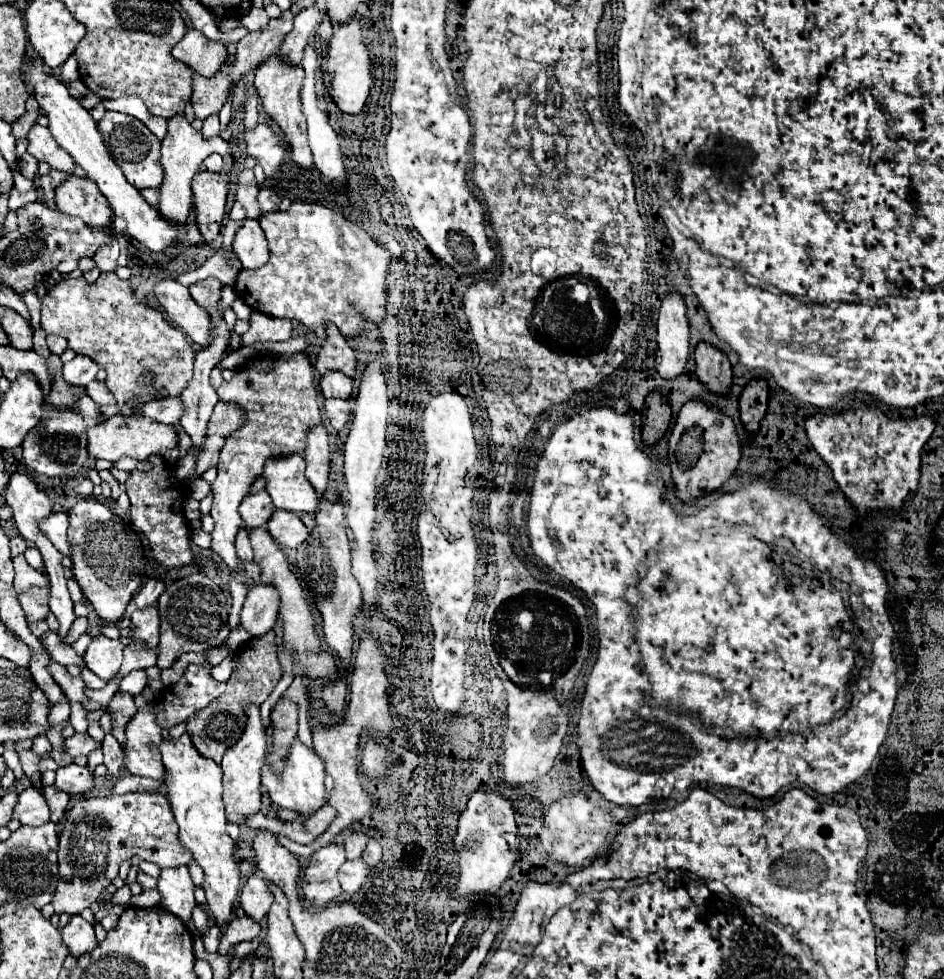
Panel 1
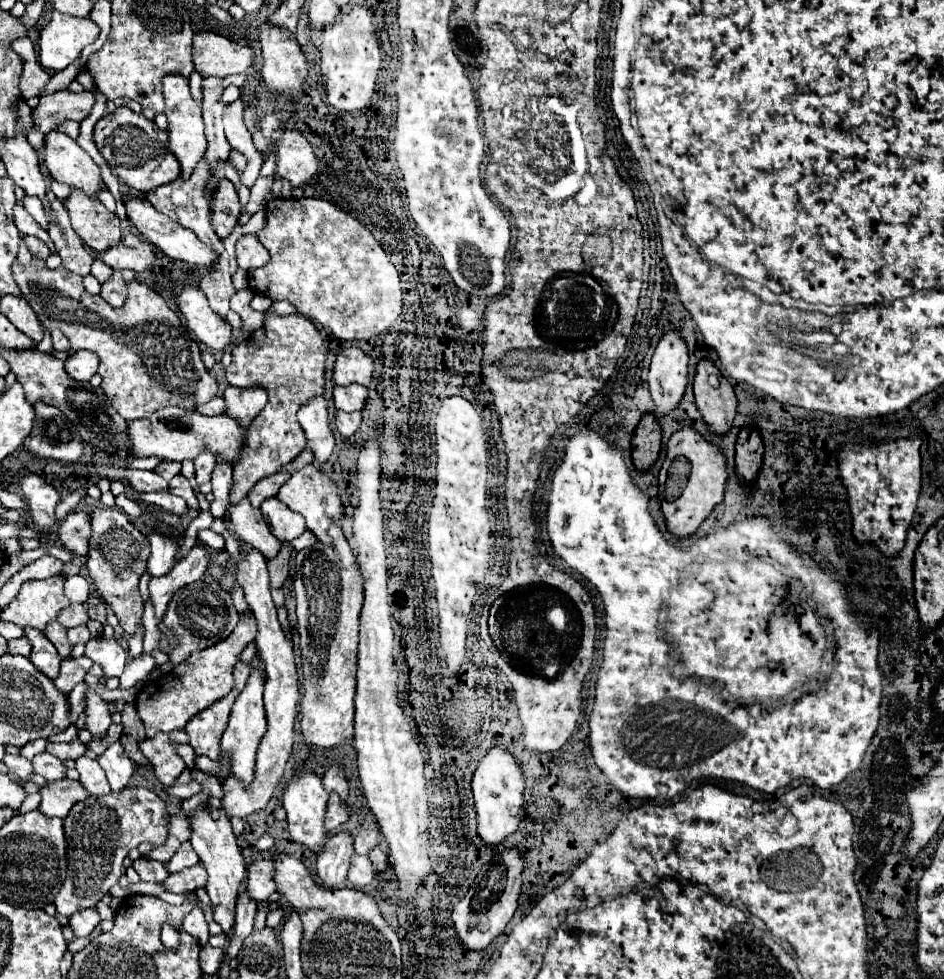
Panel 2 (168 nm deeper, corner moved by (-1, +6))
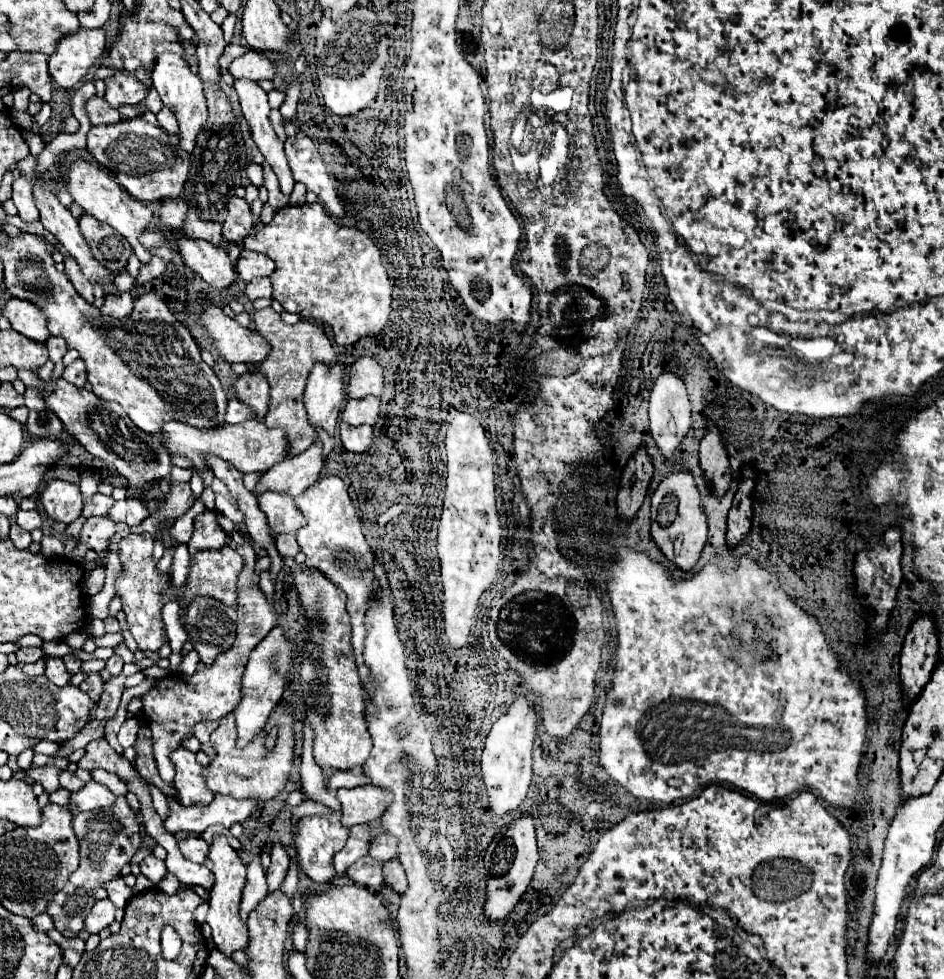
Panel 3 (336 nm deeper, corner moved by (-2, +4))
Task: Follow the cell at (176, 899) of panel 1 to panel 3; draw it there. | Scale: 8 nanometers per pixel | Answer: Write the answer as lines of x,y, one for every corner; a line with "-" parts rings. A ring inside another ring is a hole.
188,836
188,838
180,840
180,842
178,842
178,848
180,848
180,852
182,852
188,860
192,860
192,862
196,862
196,864
204,864
206,854
208,854
208,844
206,844
206,840
196,838
196,836

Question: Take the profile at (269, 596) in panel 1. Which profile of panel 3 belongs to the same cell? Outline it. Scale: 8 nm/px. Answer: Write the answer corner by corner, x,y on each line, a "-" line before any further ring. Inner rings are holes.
278,534
276,536
276,548
282,556
296,556
300,552
300,546
296,542
296,534

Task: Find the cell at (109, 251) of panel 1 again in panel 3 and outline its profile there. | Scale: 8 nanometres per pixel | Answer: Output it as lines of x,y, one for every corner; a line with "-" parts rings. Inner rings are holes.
128,292
118,294
118,298
114,296
104,298
104,306
100,308
102,314
112,316
112,318
124,318
130,314
130,310
132,310
132,296

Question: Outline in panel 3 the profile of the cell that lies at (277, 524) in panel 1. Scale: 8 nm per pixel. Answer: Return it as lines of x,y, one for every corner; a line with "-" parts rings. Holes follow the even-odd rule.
266,492
258,496
258,506
266,514
268,526
274,532
298,532
306,524
302,512
298,512
294,498
290,496

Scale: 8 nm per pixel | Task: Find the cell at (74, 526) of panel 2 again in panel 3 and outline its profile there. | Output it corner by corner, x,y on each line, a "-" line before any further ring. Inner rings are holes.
92,516
84,522
80,540
90,544
90,548
98,554
100,564
106,568
106,554
110,548
110,540
116,534
116,522
110,516

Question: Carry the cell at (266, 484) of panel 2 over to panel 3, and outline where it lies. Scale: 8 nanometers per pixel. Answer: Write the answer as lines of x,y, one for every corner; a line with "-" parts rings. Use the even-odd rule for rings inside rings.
316,438
314,444
302,454
290,456
280,464
272,466
258,482
256,492
262,494
266,490
272,490
288,496
298,496
302,494
302,490
306,490
306,486
312,486
318,480
322,466
324,466
322,442
320,438

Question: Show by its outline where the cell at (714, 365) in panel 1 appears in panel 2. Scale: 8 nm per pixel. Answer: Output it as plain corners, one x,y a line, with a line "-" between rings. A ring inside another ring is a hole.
701,358
693,380
695,402
703,420
711,426
711,432
725,434
733,426
737,398
731,382
719,374
713,360

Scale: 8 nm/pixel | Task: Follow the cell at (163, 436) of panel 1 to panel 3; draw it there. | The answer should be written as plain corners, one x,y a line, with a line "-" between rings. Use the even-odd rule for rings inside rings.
246,420
244,424
236,424
236,426
224,424
218,428
210,428
210,430
196,430
182,422
168,422
162,430
162,438
164,438
168,452
186,454
198,470
206,468
202,454
214,454
214,456
220,456
226,462
232,462
234,466
238,466
238,470
244,474
266,472
274,464
284,460
290,452
286,432
282,428
266,428
264,422
258,422
258,420

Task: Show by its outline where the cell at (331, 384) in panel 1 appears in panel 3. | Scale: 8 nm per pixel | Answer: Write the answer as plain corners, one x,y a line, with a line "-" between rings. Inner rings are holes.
370,396
362,400
348,400
344,412
342,412
342,422
350,426
360,426
360,424
370,424
374,426
380,416
380,400

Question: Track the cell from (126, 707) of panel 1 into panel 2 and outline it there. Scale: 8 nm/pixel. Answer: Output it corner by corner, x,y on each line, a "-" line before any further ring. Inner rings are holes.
127,702
123,712
121,712
121,724
125,726
125,732
121,736
121,744
125,748
125,754
135,760
137,764
147,764
145,756
139,750
139,742
145,740
145,730
143,730
143,722
137,716
137,708
135,704

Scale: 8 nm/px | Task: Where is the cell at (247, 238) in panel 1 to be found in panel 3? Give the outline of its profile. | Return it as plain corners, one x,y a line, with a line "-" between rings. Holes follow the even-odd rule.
242,250
236,260
236,272
244,282
250,282
258,276
270,276
274,272
274,262
264,254

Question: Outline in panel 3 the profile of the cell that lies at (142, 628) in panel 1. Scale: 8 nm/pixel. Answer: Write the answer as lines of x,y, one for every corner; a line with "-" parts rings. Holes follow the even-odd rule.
204,510
194,518
194,534
188,542
190,554
196,554
198,550
218,550
226,542
228,536
216,520
216,510

